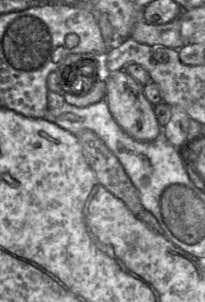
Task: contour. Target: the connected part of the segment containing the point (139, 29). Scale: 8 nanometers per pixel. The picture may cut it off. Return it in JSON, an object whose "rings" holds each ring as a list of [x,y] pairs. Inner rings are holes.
{"rings":[[[181,19],[163,25],[151,25],[144,21],[137,23],[132,29],[130,38],[147,45],[162,45],[179,50],[189,44],[181,34]]]}

